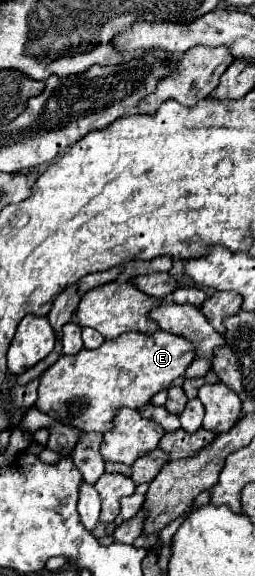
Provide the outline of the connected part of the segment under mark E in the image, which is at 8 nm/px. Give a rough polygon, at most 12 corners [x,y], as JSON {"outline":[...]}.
{"outline":[[137,332],[61,356],[37,410],[107,432],[183,376],[189,340]]}

